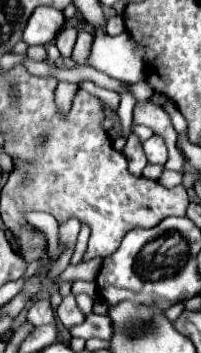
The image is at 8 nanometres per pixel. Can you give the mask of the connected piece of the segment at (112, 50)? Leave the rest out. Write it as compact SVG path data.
M97 30L87 63L115 79L137 83L143 79L143 53L145 51L127 35L127 31L111 37Z

